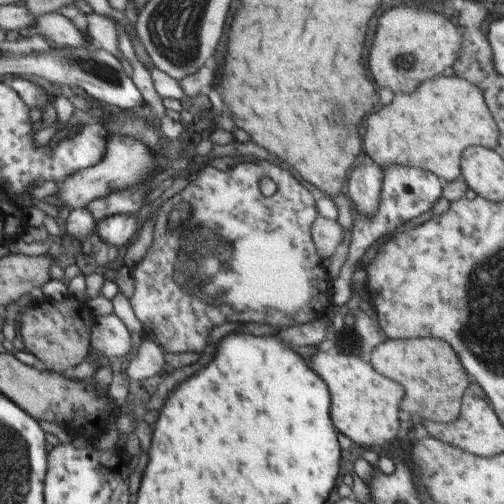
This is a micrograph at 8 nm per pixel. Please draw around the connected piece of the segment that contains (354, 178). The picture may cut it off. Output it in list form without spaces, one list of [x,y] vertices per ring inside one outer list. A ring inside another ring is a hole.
[[[364,163],[352,167],[349,171],[348,196],[355,204],[356,211],[372,218],[380,210],[380,194],[384,186],[384,170],[378,164]]]

